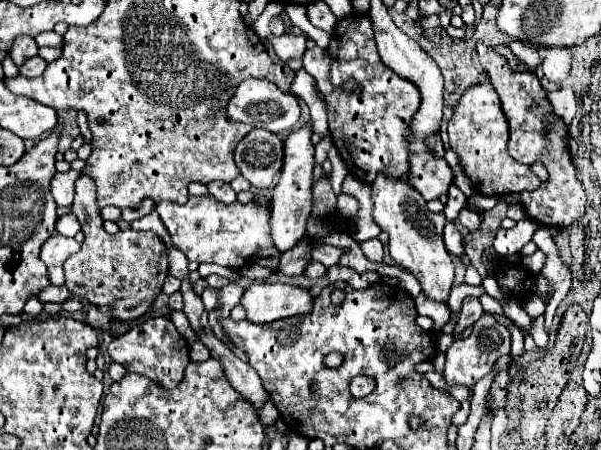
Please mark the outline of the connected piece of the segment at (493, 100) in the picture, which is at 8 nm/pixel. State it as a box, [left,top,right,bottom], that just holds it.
[448,82,540,196]

